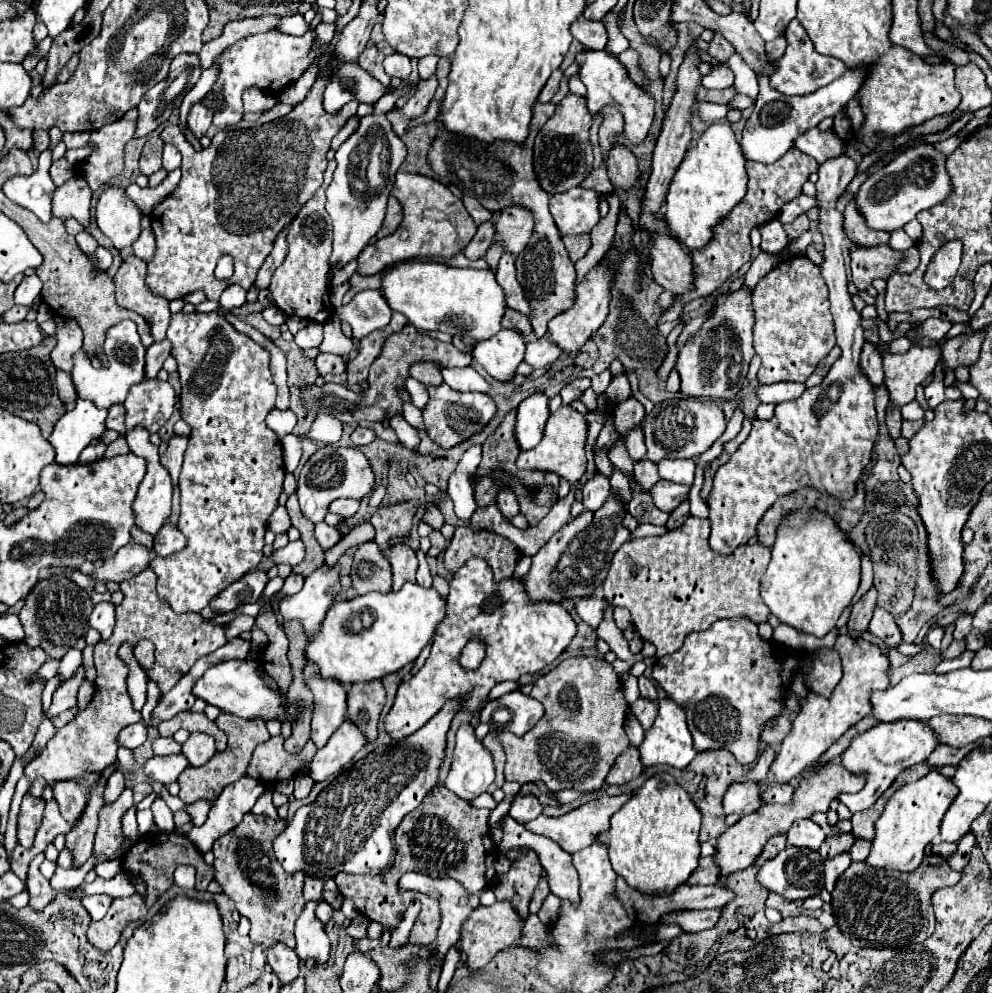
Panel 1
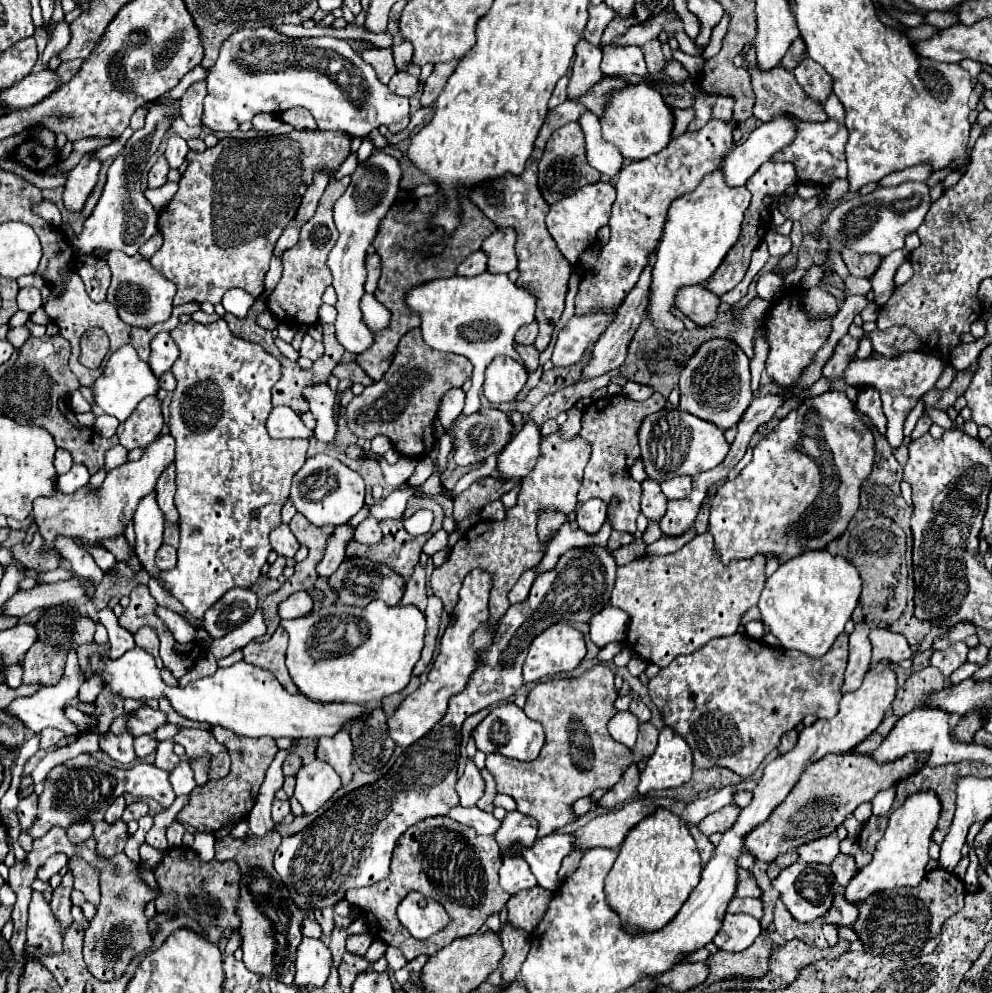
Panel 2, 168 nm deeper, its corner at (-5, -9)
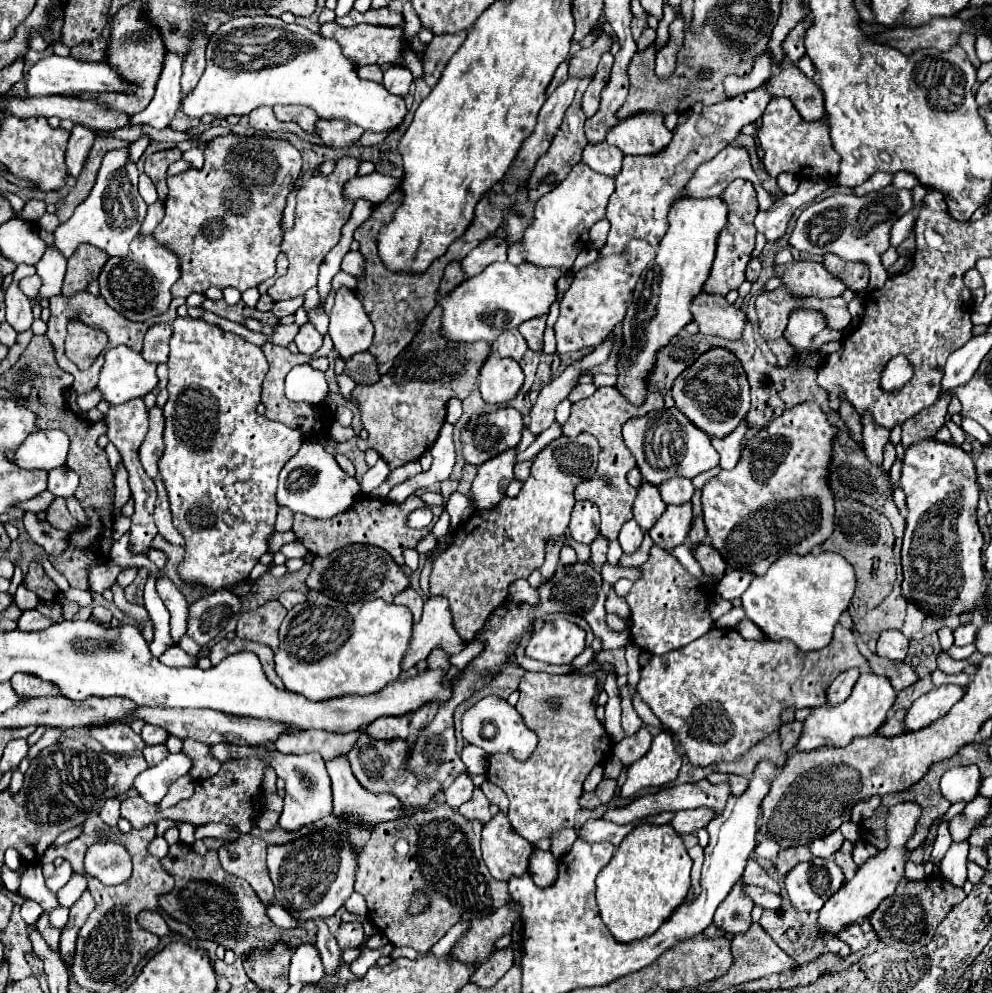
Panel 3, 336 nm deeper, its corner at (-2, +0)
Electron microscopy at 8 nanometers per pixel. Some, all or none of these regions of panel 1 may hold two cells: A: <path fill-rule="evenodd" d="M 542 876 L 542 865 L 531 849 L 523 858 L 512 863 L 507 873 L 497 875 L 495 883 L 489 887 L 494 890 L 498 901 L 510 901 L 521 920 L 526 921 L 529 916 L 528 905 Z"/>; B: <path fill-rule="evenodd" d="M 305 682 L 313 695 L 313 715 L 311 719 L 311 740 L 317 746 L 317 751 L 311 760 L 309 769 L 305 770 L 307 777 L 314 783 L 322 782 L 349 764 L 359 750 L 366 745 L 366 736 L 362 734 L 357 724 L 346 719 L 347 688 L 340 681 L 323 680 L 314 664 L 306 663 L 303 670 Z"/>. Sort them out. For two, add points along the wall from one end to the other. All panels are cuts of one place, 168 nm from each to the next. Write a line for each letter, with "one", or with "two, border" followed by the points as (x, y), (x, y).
A: one
B: two, border (346, 719), (331, 734), (327, 741), (317, 749)

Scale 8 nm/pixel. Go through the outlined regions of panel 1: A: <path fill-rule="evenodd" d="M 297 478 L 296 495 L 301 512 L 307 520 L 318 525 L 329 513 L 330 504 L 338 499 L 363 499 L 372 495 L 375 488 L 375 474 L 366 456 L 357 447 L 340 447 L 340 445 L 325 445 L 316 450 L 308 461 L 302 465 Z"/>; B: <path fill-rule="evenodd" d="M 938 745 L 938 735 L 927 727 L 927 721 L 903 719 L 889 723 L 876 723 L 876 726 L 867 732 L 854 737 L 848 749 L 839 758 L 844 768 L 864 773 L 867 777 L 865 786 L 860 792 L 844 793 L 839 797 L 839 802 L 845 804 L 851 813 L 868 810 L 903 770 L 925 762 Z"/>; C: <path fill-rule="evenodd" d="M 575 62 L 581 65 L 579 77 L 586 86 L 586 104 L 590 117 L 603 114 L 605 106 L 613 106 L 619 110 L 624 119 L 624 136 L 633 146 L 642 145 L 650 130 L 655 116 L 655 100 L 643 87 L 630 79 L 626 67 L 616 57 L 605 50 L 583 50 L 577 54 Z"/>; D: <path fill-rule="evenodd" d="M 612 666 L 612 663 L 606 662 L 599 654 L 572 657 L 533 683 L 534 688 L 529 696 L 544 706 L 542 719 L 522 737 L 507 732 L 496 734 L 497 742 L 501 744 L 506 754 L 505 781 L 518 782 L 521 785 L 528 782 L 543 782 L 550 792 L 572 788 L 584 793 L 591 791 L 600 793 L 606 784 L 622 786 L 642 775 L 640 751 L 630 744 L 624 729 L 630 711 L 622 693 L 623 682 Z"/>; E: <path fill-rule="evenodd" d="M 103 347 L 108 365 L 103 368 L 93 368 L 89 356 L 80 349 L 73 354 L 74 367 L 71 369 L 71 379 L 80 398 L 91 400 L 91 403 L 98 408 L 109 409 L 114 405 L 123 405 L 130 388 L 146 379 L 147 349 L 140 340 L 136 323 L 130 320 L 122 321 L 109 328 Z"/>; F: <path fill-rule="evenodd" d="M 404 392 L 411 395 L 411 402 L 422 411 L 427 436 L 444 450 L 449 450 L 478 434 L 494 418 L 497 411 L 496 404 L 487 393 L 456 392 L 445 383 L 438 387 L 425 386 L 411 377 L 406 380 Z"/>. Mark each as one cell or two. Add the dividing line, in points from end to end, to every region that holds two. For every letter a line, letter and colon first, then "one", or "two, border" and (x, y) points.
A: one
B: one
C: one
D: two, border (631, 745), (615, 760), (605, 775), (604, 781), (606, 783)
E: one
F: two, border (425, 386), (429, 397), (425, 406), (420, 410)

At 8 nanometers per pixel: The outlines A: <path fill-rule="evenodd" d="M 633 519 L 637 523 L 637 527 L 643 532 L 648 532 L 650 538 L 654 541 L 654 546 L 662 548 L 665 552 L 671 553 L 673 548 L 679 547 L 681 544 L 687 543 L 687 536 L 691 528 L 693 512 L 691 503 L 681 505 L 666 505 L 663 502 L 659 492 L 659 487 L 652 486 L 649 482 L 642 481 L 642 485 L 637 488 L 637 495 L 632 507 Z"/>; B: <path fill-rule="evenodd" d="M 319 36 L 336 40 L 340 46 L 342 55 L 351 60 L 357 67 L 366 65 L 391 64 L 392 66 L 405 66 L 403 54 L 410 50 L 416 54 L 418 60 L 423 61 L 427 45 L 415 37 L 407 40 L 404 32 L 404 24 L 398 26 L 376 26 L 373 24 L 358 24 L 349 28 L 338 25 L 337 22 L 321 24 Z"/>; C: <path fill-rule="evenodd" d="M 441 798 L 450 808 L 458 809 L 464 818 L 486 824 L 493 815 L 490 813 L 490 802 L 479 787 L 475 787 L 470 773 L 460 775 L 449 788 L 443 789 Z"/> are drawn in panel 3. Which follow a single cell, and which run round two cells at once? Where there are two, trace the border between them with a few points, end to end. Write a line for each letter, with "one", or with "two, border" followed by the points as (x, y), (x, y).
A: two, border (667, 505), (650, 529), (646, 531)
B: one
C: two, border (475, 787), (469, 798), (457, 808)

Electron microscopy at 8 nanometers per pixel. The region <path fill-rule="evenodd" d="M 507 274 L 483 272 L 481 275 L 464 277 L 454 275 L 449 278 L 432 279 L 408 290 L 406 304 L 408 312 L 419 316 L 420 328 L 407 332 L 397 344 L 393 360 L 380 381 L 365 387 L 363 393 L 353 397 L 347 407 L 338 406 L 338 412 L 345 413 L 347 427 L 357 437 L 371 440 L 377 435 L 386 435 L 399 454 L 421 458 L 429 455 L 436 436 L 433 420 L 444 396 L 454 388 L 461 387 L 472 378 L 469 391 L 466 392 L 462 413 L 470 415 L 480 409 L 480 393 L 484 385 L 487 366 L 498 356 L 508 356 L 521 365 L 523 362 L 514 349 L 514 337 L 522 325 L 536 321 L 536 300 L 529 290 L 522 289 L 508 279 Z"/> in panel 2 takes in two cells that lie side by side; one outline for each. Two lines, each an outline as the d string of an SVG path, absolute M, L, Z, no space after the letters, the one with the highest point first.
M483 272L473 277L432 279L412 286L406 296L408 312L419 316L423 341L436 351L463 355L473 364L473 385L466 392L464 415L480 409L484 374L495 357L508 356L523 365L514 349L514 337L522 325L536 321L536 300L529 290L512 283L507 276Z
M415 328L400 339L383 378L365 387L347 407L338 406L338 412L345 413L347 427L357 437L371 440L377 435L386 435L399 454L425 457L437 439L433 420L438 416L442 398L472 378L473 368L471 361L463 355L429 347L423 341L420 328Z

